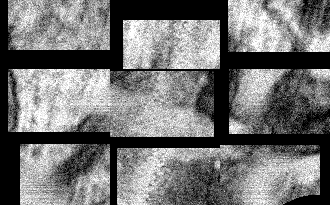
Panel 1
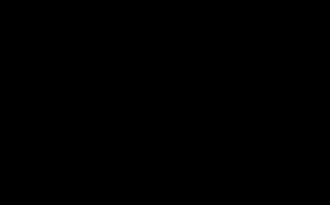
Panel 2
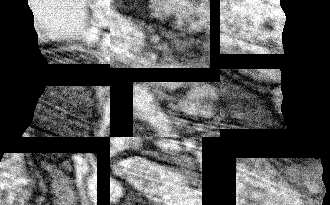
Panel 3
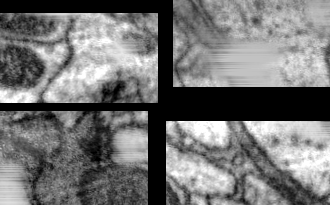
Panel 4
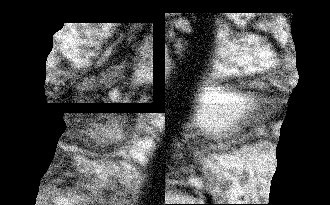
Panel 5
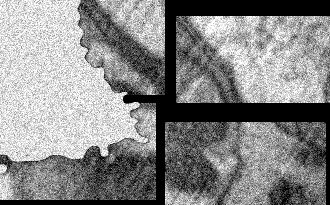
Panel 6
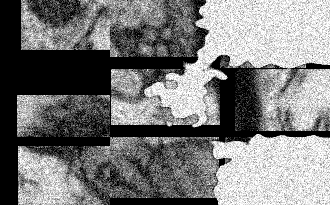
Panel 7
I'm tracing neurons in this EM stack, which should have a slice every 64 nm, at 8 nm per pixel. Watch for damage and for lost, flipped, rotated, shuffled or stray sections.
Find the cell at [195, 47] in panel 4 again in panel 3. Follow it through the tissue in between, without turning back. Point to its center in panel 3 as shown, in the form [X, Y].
[199, 102]

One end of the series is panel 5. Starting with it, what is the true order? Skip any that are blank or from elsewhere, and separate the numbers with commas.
5, 3, 7, 1, 6, 4

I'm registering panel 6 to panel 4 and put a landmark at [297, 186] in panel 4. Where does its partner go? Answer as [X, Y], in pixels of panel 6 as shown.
[139, 53]

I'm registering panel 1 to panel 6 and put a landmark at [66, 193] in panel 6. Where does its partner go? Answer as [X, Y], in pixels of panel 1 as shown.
[237, 188]

